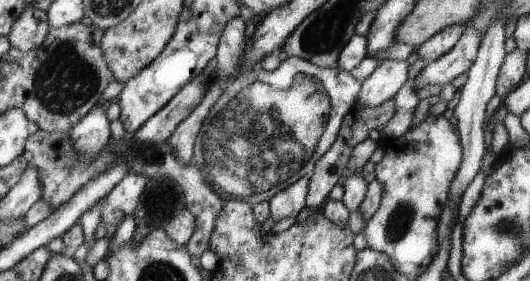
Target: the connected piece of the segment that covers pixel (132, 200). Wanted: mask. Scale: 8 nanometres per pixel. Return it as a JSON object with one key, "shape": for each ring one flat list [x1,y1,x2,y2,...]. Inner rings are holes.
{"shape":[[126,173,104,196,101,202,100,221,105,224,105,236,110,238,117,229,123,216,131,215,139,201,140,193,146,186,148,178,136,173]]}

